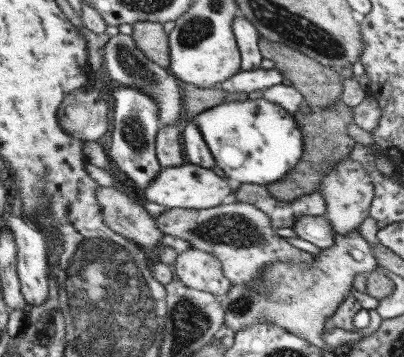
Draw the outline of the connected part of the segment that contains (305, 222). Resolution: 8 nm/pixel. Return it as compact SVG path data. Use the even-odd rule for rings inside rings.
M302 216L291 227L296 236L307 240L321 250L335 246L335 230L326 216Z

